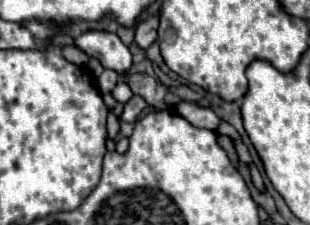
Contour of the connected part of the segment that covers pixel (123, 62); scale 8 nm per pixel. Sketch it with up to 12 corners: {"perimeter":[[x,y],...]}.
{"perimeter":[[88,31],[76,45],[116,73],[128,73],[132,53],[114,33]]}

